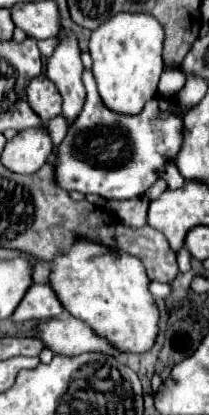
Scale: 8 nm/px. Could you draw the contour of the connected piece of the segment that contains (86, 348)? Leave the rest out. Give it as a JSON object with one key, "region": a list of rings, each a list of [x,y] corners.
{"region":[[[74,316],[52,318],[50,322],[40,324],[38,338],[54,350],[56,354],[76,356],[82,352],[104,352],[104,354],[118,354],[104,338],[96,336],[88,324],[76,320]]]}

